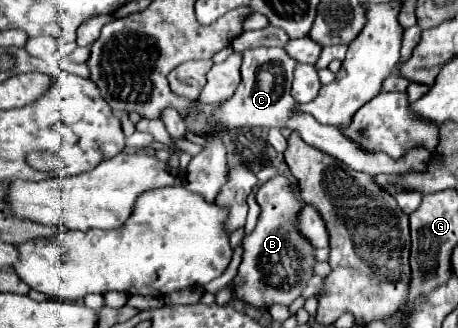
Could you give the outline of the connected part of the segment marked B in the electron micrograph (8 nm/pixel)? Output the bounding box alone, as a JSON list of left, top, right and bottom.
[230,175,314,309]

